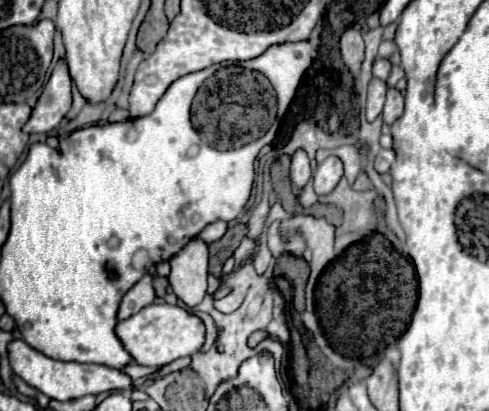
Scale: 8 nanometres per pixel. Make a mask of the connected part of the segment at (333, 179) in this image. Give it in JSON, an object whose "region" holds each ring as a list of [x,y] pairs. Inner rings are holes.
{"region":[[[328,157],[314,171],[314,191],[318,195],[326,195],[328,191],[332,191],[338,185],[342,175],[344,175],[342,161],[338,157]]]}

